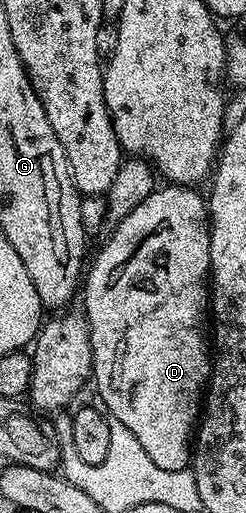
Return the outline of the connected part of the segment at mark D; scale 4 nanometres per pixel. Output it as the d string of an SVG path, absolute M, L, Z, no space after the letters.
M166 184L156 188L154 192L147 196L143 202L139 203L125 219L121 220L114 228L110 230L111 238L103 245L103 250L95 257L95 262L90 262L89 268L85 273L85 280L81 285L81 297L83 293L83 306L81 306L82 312L85 314L87 319L87 326L91 332L91 371L93 374L93 386L99 392L99 397L102 408L106 410L110 416L115 417L119 422L125 423L125 427L129 427L129 431L133 431L133 435L137 438L137 443L141 443L142 449L145 451L145 455L149 455L149 459L153 459L153 463L157 463L157 467L165 467L165 471L181 471L182 469L188 468L193 461L193 438L197 433L197 422L201 417L201 402L205 397L205 390L209 384L209 378L211 376L211 367L213 364L212 358L209 356L209 341L203 338L203 316L206 318L209 313L209 278L211 275L211 218L209 216L209 205L198 192L198 188L190 185L172 185Z

